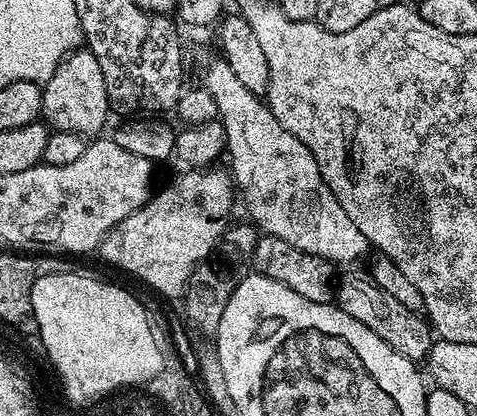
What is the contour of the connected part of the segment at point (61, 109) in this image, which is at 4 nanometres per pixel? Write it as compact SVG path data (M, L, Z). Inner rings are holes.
M78 47L71 53L66 53L65 58L59 63L59 67L51 75L49 81L44 82L41 91L41 117L44 124L53 131L69 131L86 139L93 139L97 133L109 121L111 108L107 97L106 84L103 81L102 68L95 59L95 55L86 47Z

